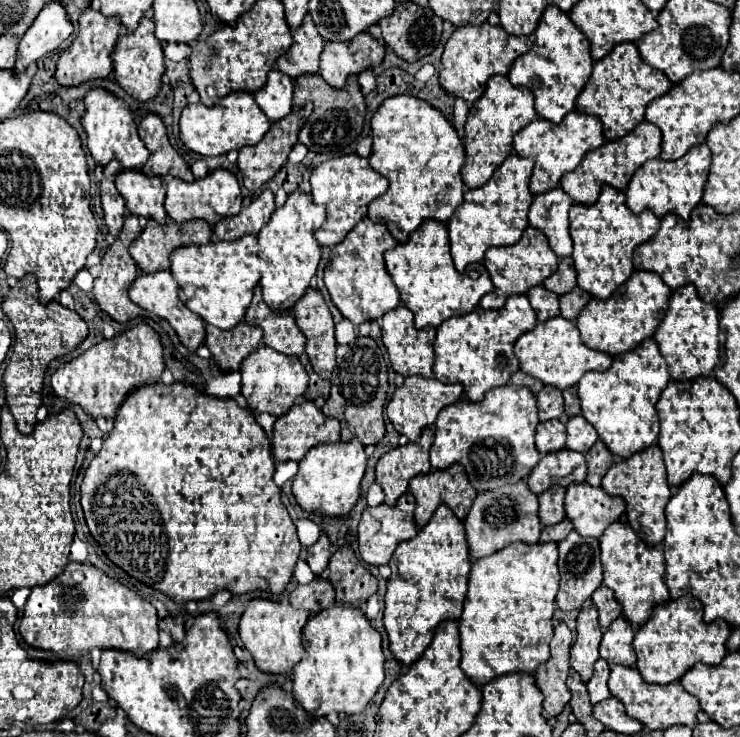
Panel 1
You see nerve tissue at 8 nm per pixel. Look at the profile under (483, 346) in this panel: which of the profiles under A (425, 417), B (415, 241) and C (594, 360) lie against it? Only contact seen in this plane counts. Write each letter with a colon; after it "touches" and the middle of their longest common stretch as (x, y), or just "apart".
A: touches (449, 382)
B: touches (458, 315)
C: touches (515, 343)

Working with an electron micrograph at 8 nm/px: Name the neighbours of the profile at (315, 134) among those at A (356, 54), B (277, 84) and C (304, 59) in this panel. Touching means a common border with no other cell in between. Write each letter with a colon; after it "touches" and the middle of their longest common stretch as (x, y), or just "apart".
A: touches (335, 86)
B: touches (292, 94)
C: touches (305, 73)

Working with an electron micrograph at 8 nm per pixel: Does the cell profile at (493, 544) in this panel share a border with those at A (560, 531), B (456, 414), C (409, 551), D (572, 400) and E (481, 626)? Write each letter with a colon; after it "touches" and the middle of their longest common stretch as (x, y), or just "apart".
A: touches (540, 533)
B: touches (501, 486)
C: touches (466, 540)
D: apart
E: touches (506, 546)

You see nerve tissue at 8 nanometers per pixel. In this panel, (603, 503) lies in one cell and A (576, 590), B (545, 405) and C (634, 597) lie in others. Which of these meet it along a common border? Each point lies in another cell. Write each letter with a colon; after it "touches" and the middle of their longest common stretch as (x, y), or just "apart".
A: touches (584, 534)
B: apart
C: touches (609, 525)

